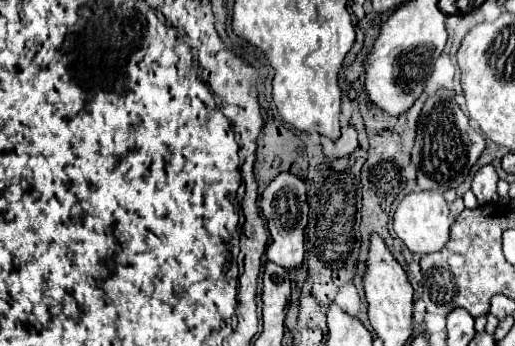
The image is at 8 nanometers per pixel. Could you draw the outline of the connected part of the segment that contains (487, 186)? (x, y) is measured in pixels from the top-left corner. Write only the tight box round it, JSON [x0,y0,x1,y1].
[471,165,499,205]

